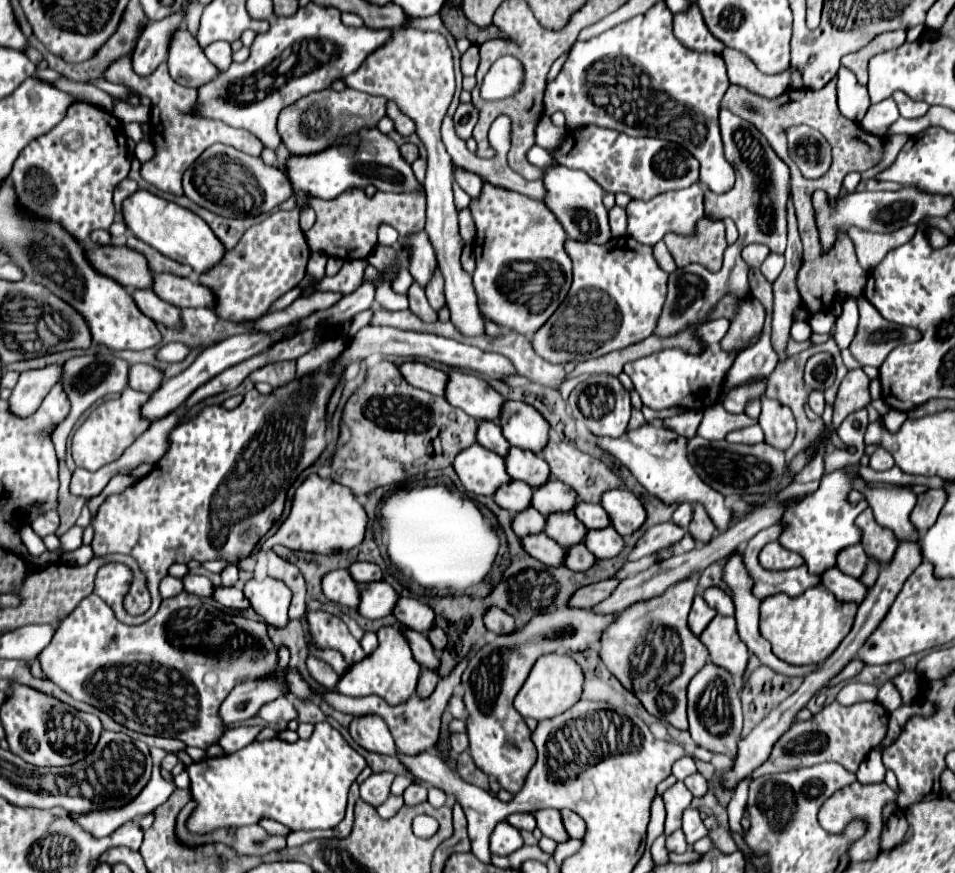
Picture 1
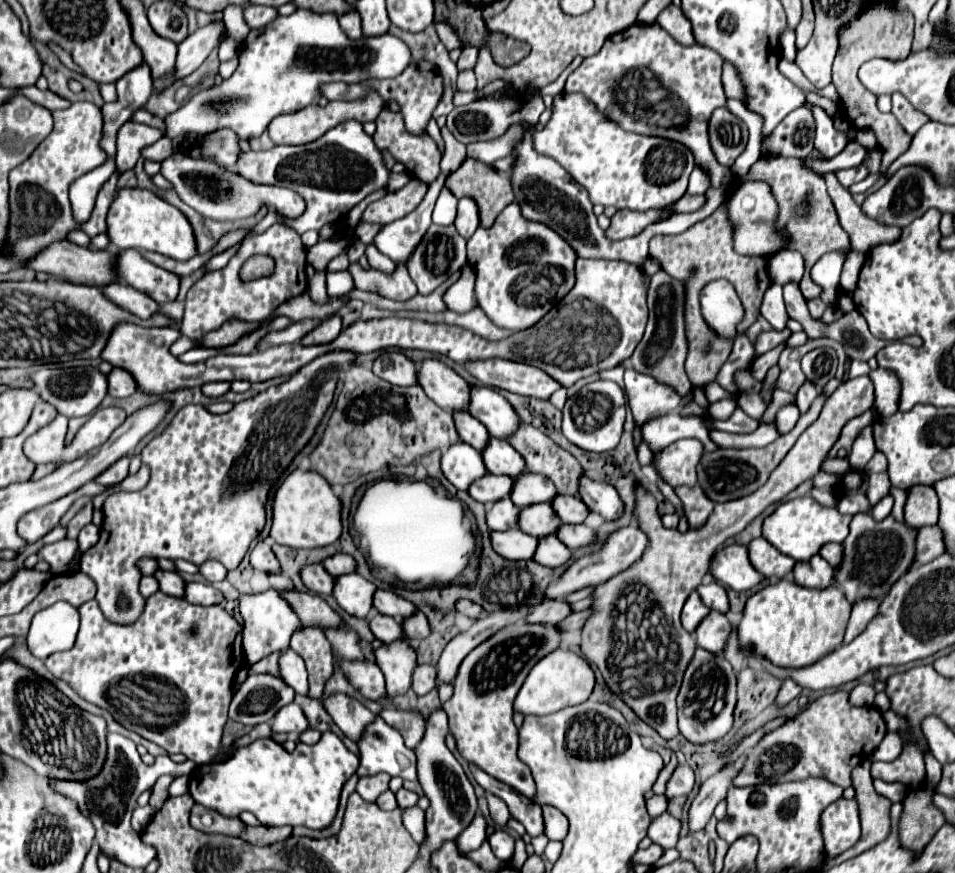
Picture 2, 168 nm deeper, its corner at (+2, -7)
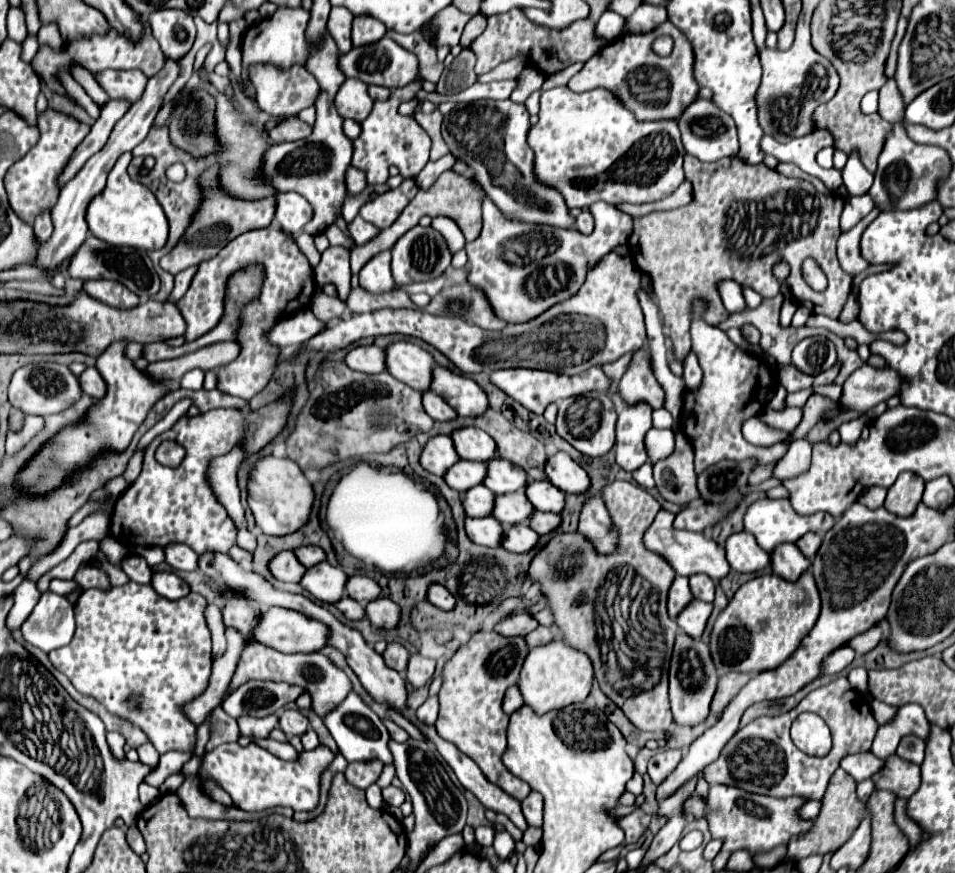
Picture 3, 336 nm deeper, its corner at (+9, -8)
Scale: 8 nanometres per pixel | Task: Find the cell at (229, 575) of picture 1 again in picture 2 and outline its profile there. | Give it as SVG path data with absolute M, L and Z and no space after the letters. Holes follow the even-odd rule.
M210 560L210 562L206 562L206 564L200 566L200 574L202 574L208 582L222 582L222 580L226 578L228 570L226 570L222 564Z

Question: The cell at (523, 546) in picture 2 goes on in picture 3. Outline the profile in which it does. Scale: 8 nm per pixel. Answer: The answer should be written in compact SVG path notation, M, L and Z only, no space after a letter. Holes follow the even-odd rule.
M491 515L487 517L465 517L465 533L477 545L501 545L503 527Z

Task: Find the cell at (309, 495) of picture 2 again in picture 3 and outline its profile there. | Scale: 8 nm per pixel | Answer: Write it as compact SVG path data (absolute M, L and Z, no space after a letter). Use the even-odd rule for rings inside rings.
M273 455L261 457L255 461L249 471L247 481L247 503L253 511L257 527L267 535L287 535L295 529L301 529L307 523L313 505L311 483L301 473L299 465L291 459L277 459Z

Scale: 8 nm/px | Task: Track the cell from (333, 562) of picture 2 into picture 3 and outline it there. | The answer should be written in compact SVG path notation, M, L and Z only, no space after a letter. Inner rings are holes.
M315 545L297 547L293 553L295 553L295 557L297 557L305 567L311 567L311 565L315 565L315 563L319 563L319 561L325 559L325 553L323 553L319 547L315 547Z

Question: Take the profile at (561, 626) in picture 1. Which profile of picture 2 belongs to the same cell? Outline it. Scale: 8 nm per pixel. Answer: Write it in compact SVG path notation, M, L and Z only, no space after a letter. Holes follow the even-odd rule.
M518 622L496 632L464 658L454 680L454 696L442 706L448 714L450 732L458 742L462 758L528 798L534 796L536 786L530 768L516 756L518 728L512 722L512 702L532 666L554 652L560 646L560 640L562 630L552 624Z

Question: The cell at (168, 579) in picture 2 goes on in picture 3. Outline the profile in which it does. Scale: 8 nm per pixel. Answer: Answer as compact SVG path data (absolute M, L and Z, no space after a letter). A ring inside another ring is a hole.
M127 555L121 561L121 569L135 583L149 583L151 581L151 567L139 555Z

